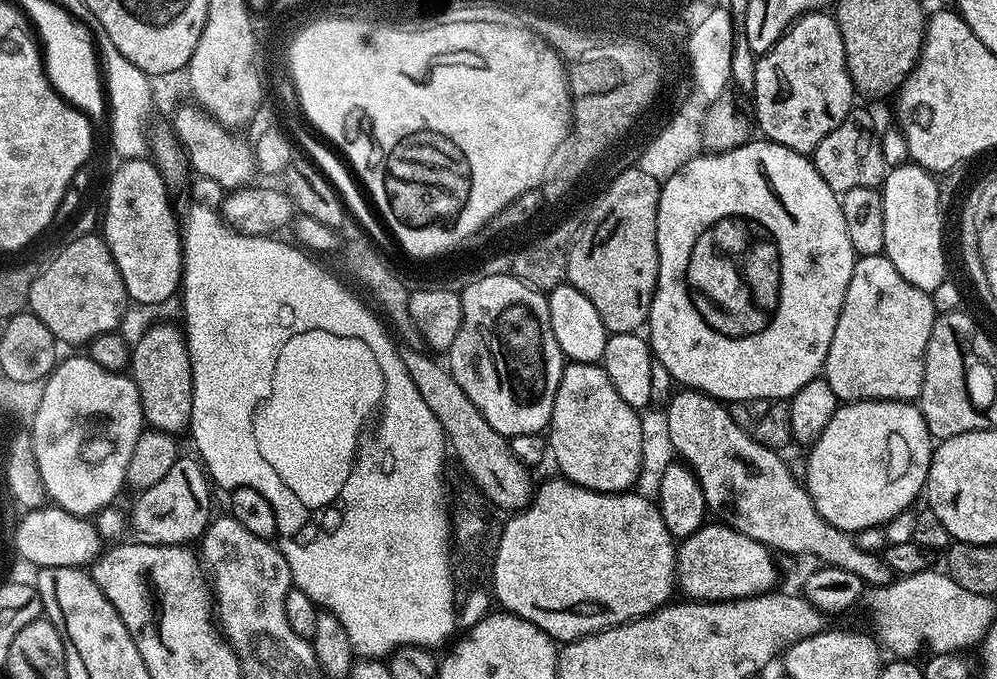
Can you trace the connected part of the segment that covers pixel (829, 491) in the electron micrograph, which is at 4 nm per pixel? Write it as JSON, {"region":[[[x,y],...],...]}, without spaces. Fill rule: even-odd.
{"region":[[[853,400],[851,402],[841,403],[839,407],[837,407],[836,413],[826,422],[826,428],[822,430],[819,438],[812,441],[810,447],[807,449],[808,465],[804,468],[802,480],[808,489],[808,497],[812,500],[812,505],[816,507],[820,517],[823,518],[827,524],[834,526],[838,530],[855,534],[867,528],[879,528],[887,524],[888,521],[894,519],[898,514],[909,511],[909,509],[913,507],[912,503],[914,503],[919,496],[921,499],[928,482],[928,471],[930,470],[933,451],[934,441],[932,435],[926,426],[926,422],[922,418],[919,407],[917,407],[915,403],[902,400]]]}

